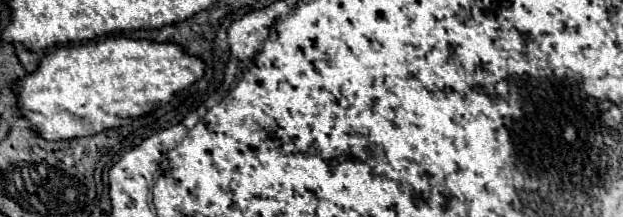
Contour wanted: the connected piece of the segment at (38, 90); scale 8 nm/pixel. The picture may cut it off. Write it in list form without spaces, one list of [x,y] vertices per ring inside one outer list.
[[[105,37],[105,39],[97,39],[97,41],[91,41],[91,43],[81,43],[81,45],[73,45],[73,47],[57,47],[53,53],[49,53],[47,57],[43,57],[39,69],[31,75],[27,75],[23,81],[17,83],[17,93],[21,97],[21,113],[23,117],[27,117],[33,125],[35,125],[35,131],[41,133],[45,139],[49,141],[57,141],[57,139],[73,139],[73,137],[89,137],[89,135],[97,135],[105,129],[117,129],[117,127],[123,127],[123,125],[129,125],[133,119],[139,119],[139,117],[145,117],[149,113],[153,113],[157,107],[161,105],[167,105],[179,91],[183,91],[185,87],[189,87],[191,83],[195,83],[197,79],[201,79],[205,73],[205,63],[195,57],[195,55],[189,55],[185,51],[183,45],[177,45],[177,43],[159,43],[159,41],[151,41],[151,39],[131,39],[131,37]]]

